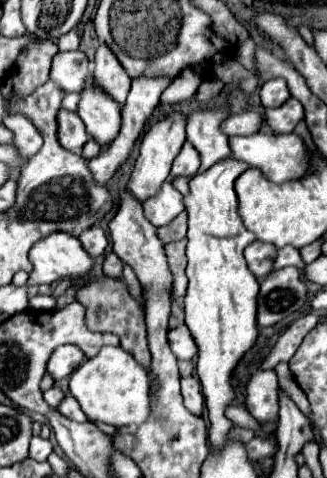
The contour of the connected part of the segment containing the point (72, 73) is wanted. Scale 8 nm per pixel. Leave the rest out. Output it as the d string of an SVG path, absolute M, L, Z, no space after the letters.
M66 51L66 53L54 55L50 79L64 91L80 93L80 89L86 87L88 81L92 81L90 77L92 77L92 69L90 69L86 53Z

